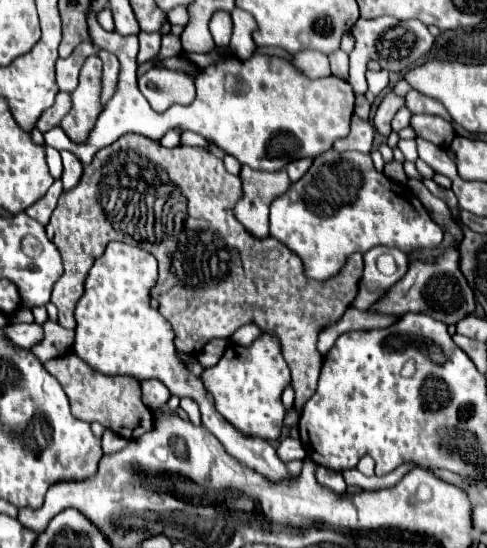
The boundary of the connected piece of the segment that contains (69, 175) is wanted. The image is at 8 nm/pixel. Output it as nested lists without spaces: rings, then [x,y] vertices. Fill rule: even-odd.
[[[62,152],[62,164],[64,164],[64,174],[62,174],[64,190],[72,190],[72,188],[76,188],[76,184],[80,182],[82,164],[80,164],[80,160],[78,160],[74,154],[70,154],[70,152]]]

